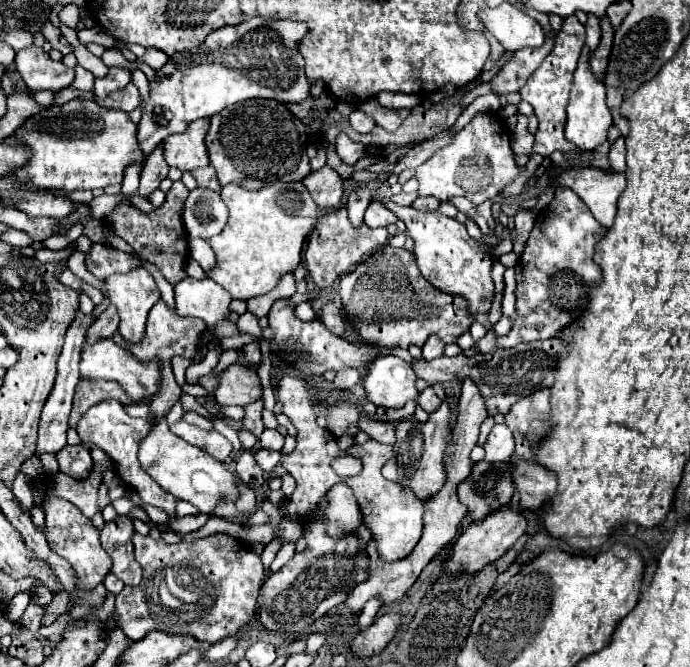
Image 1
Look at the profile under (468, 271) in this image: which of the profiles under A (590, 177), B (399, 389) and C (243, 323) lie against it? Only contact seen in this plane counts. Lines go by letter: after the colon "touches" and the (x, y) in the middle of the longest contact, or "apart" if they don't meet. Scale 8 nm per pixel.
A: apart
B: apart
C: apart

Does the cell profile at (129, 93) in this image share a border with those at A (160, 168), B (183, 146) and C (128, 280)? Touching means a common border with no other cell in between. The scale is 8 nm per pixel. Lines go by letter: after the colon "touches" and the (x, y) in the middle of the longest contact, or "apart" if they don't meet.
A: apart
B: apart
C: apart

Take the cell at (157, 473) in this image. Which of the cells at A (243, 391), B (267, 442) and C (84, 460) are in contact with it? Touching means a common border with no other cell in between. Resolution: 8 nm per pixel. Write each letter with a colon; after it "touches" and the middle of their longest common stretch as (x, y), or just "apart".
A: apart
B: apart
C: apart

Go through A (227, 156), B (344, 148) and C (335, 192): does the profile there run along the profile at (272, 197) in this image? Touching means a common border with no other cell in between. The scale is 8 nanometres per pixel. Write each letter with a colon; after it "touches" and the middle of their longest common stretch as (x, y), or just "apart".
A: touches (263, 187)
B: apart
C: touches (312, 196)

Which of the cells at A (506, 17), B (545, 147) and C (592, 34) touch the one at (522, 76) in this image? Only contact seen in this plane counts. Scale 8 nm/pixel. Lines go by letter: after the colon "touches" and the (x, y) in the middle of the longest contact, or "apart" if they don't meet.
A: touches (531, 47)
B: touches (540, 64)
C: apart

